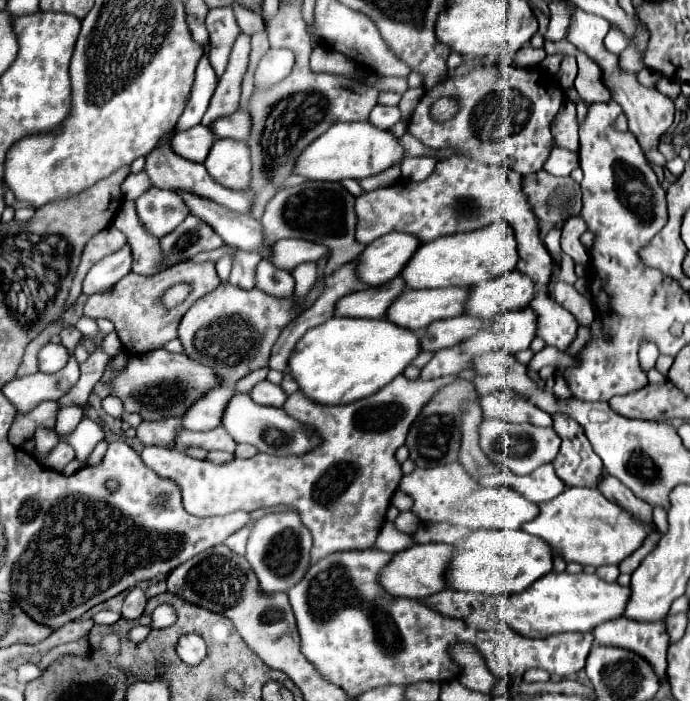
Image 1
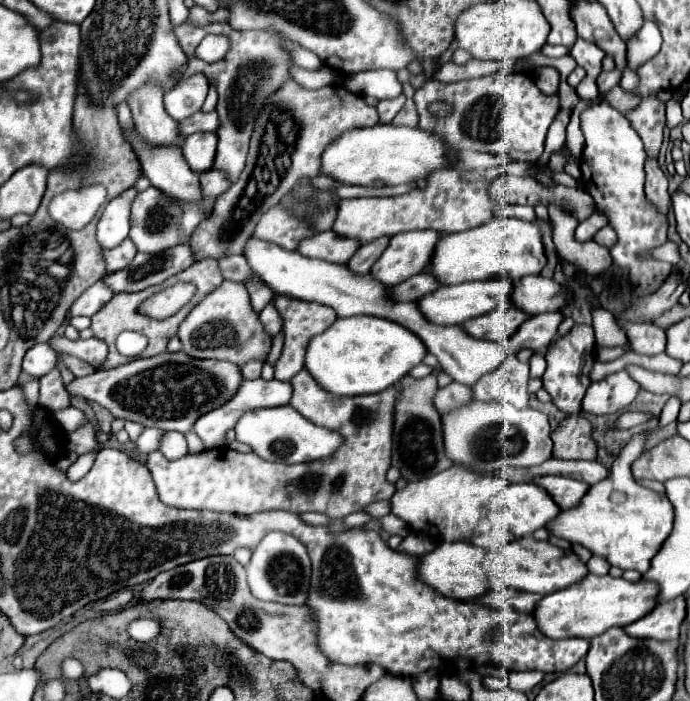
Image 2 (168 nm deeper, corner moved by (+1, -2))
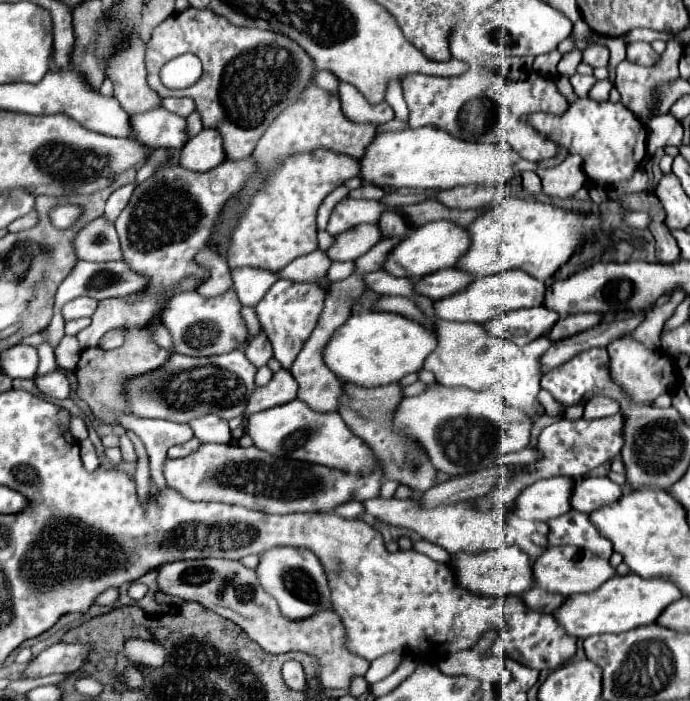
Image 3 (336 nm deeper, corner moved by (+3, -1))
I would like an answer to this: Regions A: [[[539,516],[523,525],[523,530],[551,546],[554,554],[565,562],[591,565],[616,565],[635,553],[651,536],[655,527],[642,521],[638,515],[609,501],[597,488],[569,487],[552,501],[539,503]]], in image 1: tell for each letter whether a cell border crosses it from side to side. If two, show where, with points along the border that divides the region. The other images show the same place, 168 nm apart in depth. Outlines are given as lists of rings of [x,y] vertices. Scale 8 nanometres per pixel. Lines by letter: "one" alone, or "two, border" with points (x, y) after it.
A: one

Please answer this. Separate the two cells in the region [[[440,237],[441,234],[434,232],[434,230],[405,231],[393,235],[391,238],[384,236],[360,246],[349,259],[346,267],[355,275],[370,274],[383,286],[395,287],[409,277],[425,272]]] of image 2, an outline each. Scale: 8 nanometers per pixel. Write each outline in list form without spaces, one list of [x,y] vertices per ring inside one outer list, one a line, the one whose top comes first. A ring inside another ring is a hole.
[[[434,230],[405,231],[393,235],[369,274],[389,288],[425,272],[440,237],[441,234]]]
[[[384,236],[360,246],[349,259],[349,263],[346,264],[347,269],[354,272],[355,275],[369,274],[374,262],[379,258],[379,255],[382,255],[390,239],[390,237]]]

